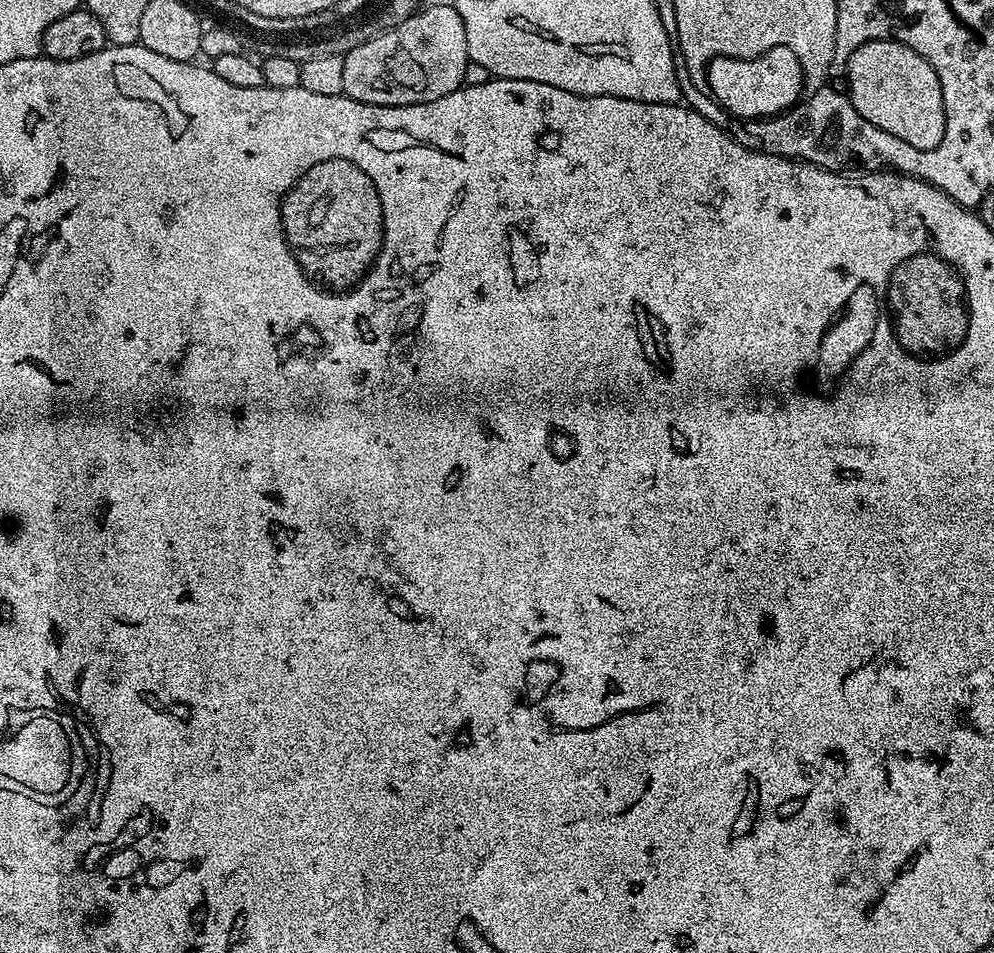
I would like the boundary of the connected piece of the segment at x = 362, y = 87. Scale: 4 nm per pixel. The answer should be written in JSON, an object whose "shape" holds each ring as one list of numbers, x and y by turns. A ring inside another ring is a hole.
{"shape":[[451,3,432,4,429,8,421,7,410,18,406,18,406,22,378,32,368,41,354,46,343,58,343,95,349,96,351,100,382,106,410,106,434,102,434,98,442,98,464,84,464,71,469,61,466,26,462,26,462,18]]}

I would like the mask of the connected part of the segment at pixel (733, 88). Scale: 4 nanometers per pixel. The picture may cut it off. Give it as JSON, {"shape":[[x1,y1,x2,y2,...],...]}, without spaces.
{"shape":[[783,44,768,45,768,48,751,55,732,55,728,52,712,53,701,64,706,74,709,93,724,109,740,118,770,118,772,114,792,105,804,86,804,74,794,50]]}

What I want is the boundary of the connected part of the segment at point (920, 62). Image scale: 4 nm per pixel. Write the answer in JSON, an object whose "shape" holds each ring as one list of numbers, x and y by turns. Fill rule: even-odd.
{"shape":[[872,39,854,50,845,68,845,77,850,94,848,102,853,111,871,125,878,126,884,133,892,134,918,150,934,149,942,142,946,118,941,82,933,64,926,62,917,51,897,40]]}

